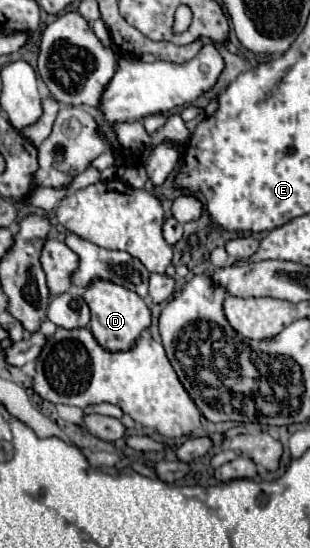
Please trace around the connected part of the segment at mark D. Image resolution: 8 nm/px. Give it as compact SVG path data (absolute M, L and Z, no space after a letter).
M96 279L92 281L86 291L84 291L84 301L88 303L92 311L92 321L90 321L90 331L94 333L96 341L106 347L108 351L126 351L134 345L138 335L150 327L150 311L140 295L134 291L116 285L112 281Z

